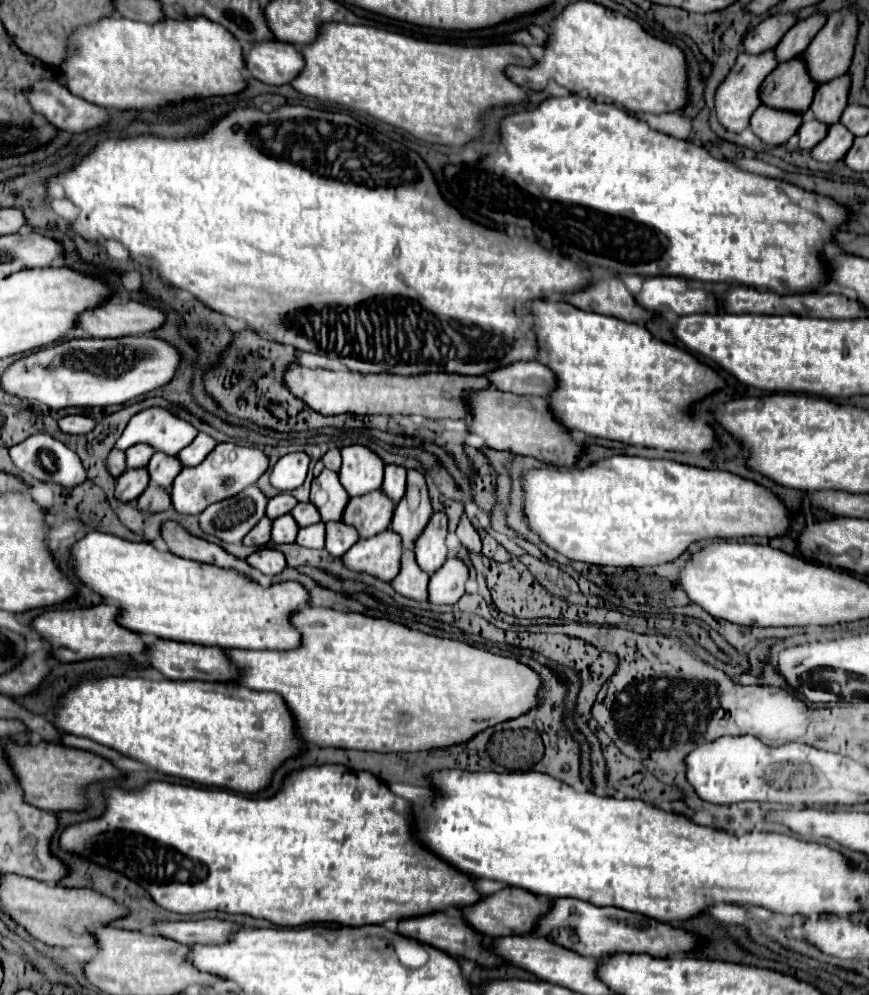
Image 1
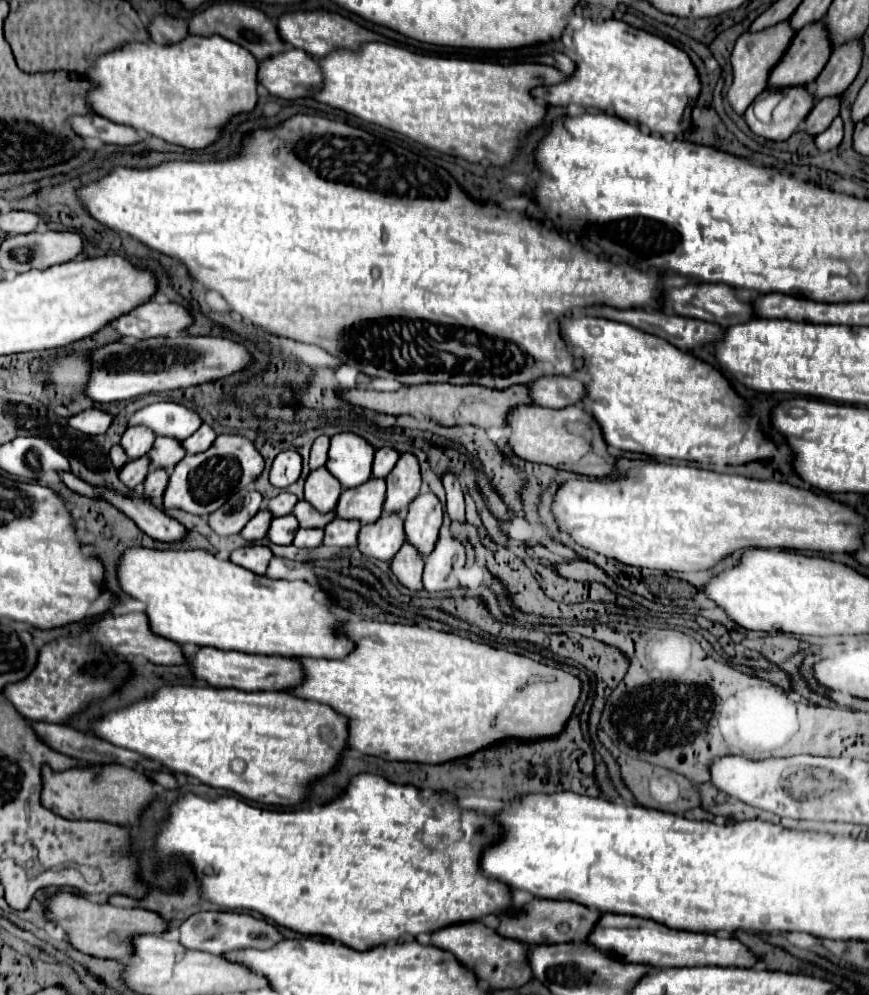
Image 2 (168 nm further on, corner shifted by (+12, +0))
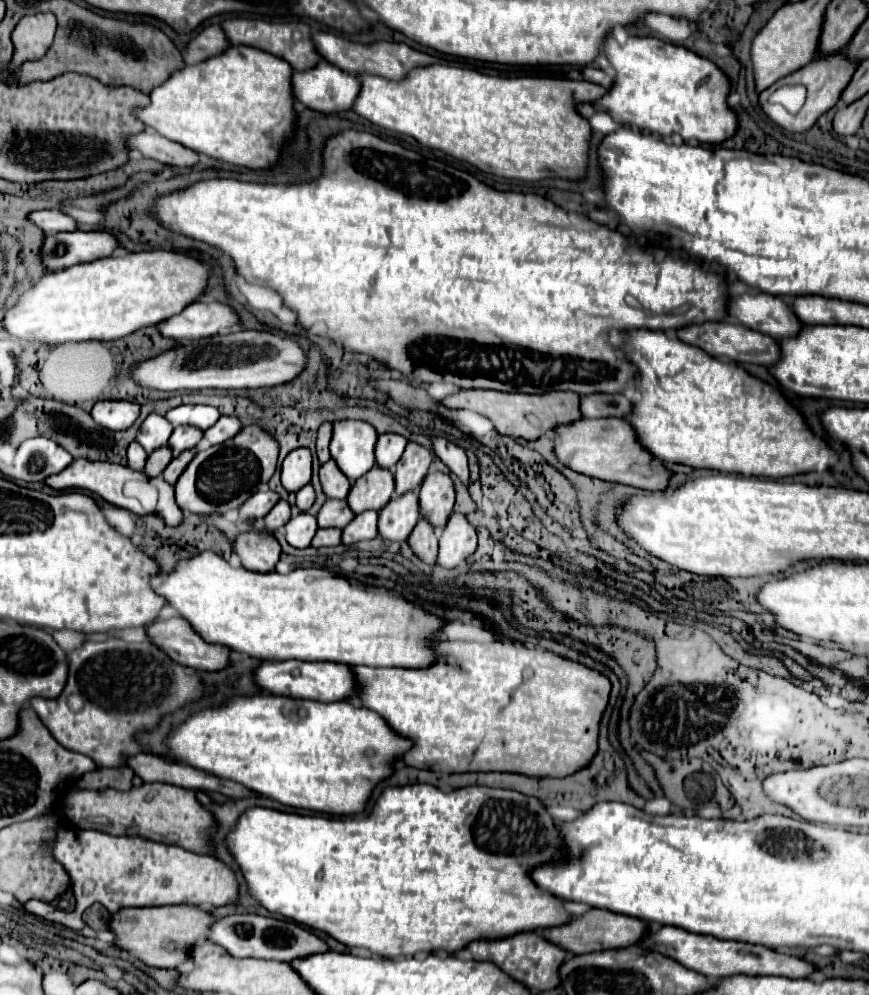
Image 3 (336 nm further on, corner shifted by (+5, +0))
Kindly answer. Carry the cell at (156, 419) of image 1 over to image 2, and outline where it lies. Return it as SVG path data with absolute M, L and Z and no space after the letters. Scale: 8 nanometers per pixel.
M154 402L138 412L134 412L128 420L128 428L146 426L156 436L168 436L178 442L186 440L194 430L198 430L202 420L196 412L174 404L174 402Z

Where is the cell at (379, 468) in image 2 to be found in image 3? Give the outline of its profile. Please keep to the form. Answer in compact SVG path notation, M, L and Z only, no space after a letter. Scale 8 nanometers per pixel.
M393 432L379 434L377 446L375 446L377 464L381 468L389 468L391 470L397 464L397 460L401 458L405 446L407 446L407 440L401 434L393 434Z

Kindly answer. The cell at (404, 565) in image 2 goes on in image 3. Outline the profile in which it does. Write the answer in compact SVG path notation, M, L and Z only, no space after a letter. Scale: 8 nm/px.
M421 518L413 532L409 534L409 546L417 556L421 556L427 564L435 564L437 560L437 532L429 524L429 520Z

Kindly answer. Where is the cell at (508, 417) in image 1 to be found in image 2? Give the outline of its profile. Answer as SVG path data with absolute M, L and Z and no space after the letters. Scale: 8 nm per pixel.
M536 404L516 406L508 412L506 424L510 430L508 446L522 460L548 464L558 470L568 470L596 478L610 474L616 462L616 458L606 452L606 444L602 440L598 424L594 424L592 416L582 408L578 408L578 404L558 410Z

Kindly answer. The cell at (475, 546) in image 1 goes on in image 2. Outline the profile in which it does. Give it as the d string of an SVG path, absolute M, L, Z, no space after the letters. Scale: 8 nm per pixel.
M446 474L442 478L442 484L446 488L446 512L452 522L464 522L464 494L460 488L460 482L454 474Z

